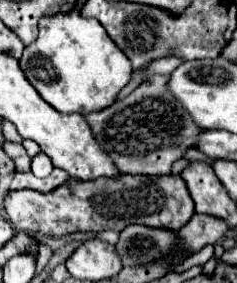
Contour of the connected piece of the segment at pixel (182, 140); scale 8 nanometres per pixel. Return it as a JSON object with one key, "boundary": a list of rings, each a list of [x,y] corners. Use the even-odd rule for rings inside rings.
{"boundary":[[[151,75],[131,95],[115,101],[111,107],[89,113],[87,121],[99,145],[109,153],[121,173],[129,175],[169,175],[171,165],[185,157],[185,151],[195,147],[201,127],[195,125],[183,105],[167,91],[169,75]]]}

